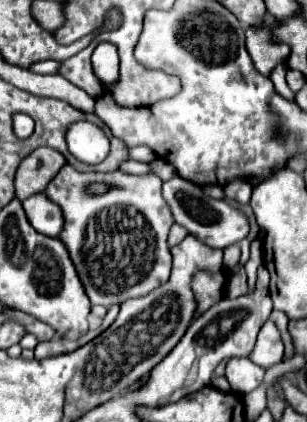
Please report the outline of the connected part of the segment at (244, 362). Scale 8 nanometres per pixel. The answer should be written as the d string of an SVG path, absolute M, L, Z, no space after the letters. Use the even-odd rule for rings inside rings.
M230 358L226 364L226 378L232 386L232 392L248 394L264 380L264 368L256 366L248 358Z

